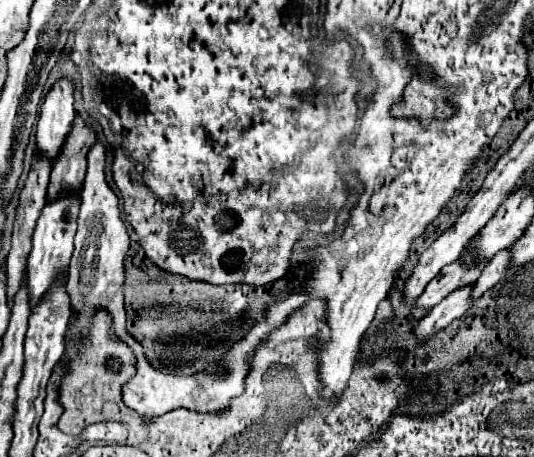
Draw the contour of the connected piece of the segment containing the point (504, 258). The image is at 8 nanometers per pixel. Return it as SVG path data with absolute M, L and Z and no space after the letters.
M511 248L499 250L491 262L485 266L483 274L479 276L477 284L475 284L475 298L479 298L483 292L487 292L489 288L493 288L505 274L507 274L507 266L511 264Z

